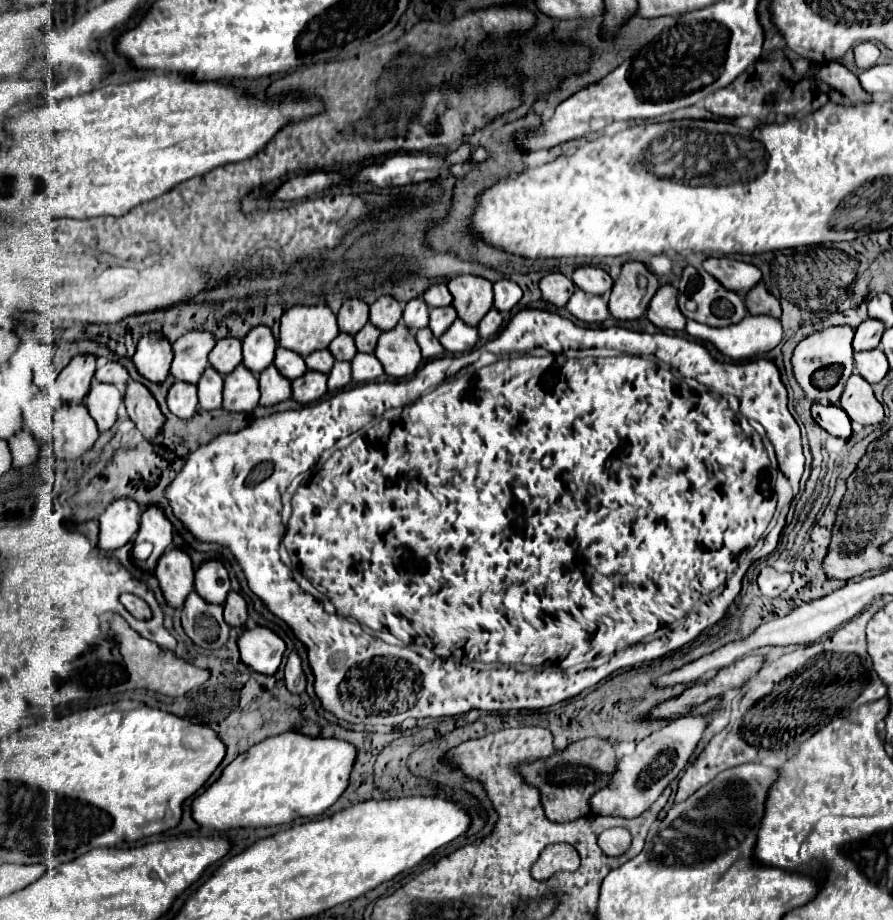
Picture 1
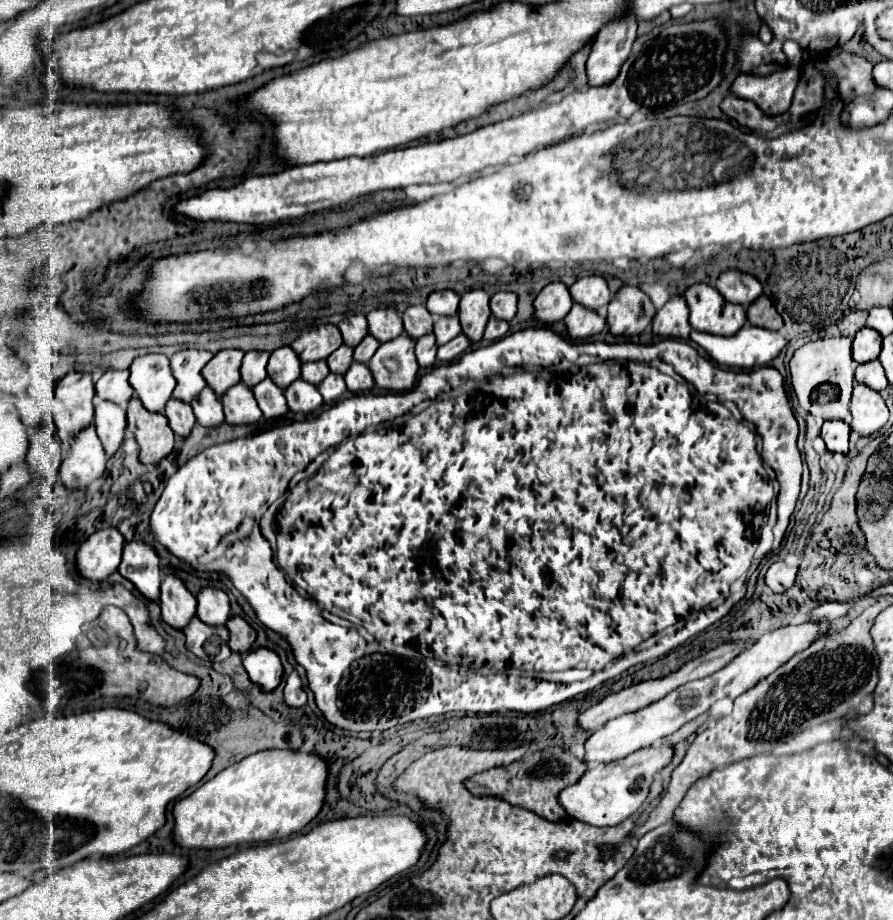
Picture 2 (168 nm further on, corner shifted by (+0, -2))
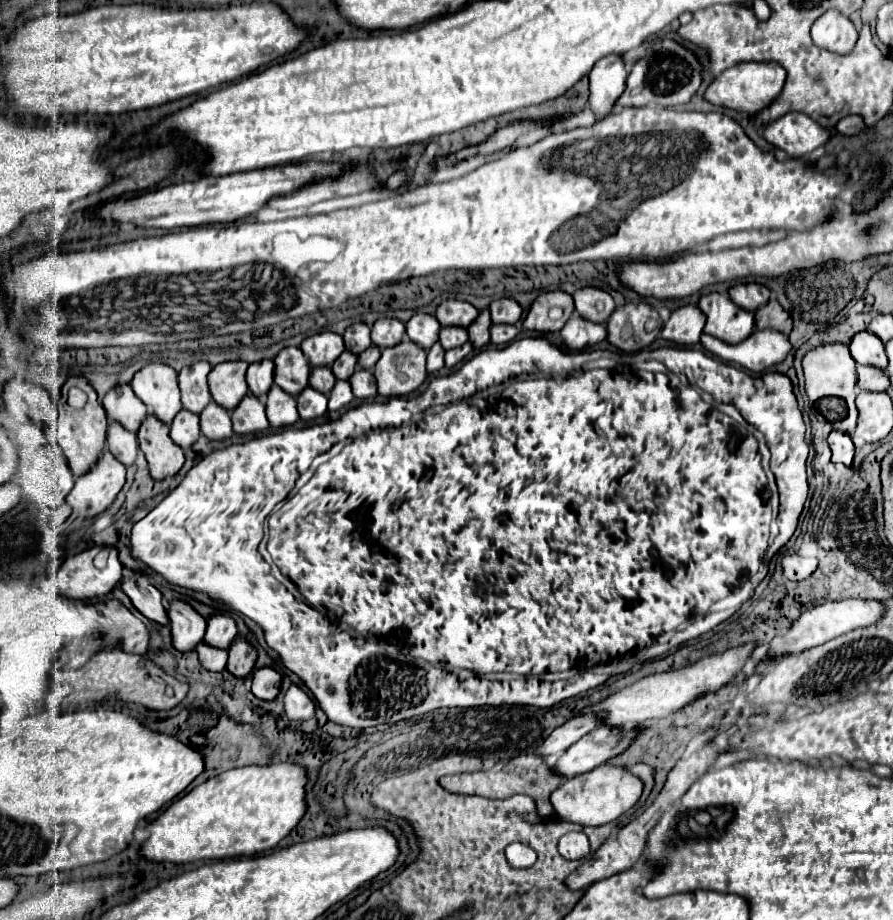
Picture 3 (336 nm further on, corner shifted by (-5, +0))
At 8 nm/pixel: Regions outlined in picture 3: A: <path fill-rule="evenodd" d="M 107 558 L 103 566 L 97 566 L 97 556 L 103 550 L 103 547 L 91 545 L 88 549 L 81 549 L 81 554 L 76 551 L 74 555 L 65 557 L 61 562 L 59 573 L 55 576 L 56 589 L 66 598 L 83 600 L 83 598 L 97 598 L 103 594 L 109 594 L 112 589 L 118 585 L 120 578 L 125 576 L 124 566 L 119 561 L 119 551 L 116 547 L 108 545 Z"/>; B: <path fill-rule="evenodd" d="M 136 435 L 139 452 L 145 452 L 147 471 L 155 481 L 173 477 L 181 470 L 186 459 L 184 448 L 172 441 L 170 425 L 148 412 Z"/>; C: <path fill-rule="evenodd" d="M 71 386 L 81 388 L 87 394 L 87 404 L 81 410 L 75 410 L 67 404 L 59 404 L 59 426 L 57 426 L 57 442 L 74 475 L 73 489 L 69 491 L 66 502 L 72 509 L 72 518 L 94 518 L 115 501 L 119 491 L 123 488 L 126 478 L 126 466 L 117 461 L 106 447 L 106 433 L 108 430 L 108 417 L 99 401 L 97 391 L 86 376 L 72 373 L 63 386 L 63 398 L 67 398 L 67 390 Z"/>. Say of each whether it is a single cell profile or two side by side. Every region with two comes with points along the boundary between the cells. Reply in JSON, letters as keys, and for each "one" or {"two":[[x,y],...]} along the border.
{"A":"one","B":"one","C":{"two":[[105,446],[92,466],[82,474],[74,477]]}}

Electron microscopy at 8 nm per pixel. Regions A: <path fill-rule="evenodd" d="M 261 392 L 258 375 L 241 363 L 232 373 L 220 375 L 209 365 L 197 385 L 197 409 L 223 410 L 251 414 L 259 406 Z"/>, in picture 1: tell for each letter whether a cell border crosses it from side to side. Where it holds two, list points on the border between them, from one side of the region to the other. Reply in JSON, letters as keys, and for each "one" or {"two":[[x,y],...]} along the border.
{"A":{"two":[[224,375],[222,391],[222,406]]}}

